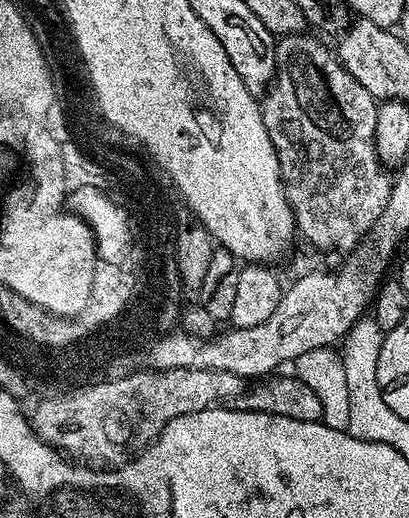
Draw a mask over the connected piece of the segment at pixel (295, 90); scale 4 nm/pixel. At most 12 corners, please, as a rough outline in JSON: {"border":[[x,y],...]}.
{"border":[[309,33],[260,112],[296,230],[361,246],[392,192],[377,100]]}

